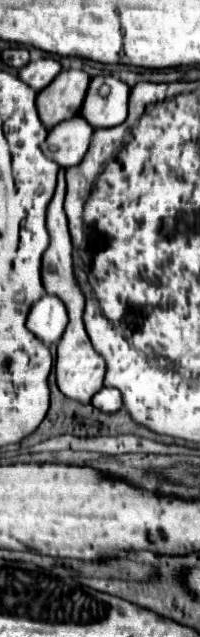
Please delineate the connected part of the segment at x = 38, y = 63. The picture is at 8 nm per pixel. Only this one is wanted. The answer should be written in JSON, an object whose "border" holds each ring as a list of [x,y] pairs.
{"border":[[[38,58],[38,60],[32,60],[30,64],[26,64],[18,72],[18,76],[22,82],[30,84],[30,88],[40,92],[42,88],[46,88],[56,78],[56,74],[60,70],[62,70],[62,66],[54,58]]]}

